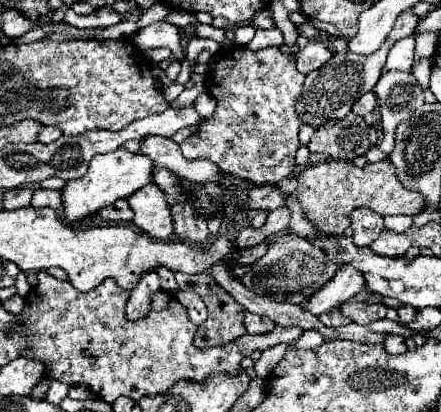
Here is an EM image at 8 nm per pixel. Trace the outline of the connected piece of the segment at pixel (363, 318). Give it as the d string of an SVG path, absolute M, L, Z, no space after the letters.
M368 293L356 295L356 299L344 301L340 305L340 311L358 325L368 325L372 321L386 317L386 307L382 303L368 303Z

